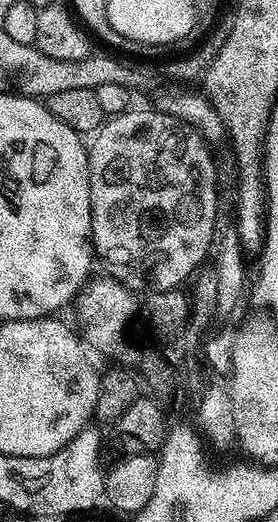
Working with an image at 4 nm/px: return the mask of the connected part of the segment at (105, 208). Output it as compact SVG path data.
M156 107L137 108L126 110L106 119L105 123L97 129L88 145L89 153L89 181L91 182L91 230L93 231L93 251L109 263L108 271L111 276L121 281L129 289L137 294L148 294L159 290L171 290L181 288L184 280L206 262L212 247L212 232L215 226L215 202L216 202L216 168L214 153L210 145L205 143L203 137L191 126L171 118L171 114L163 114Z

